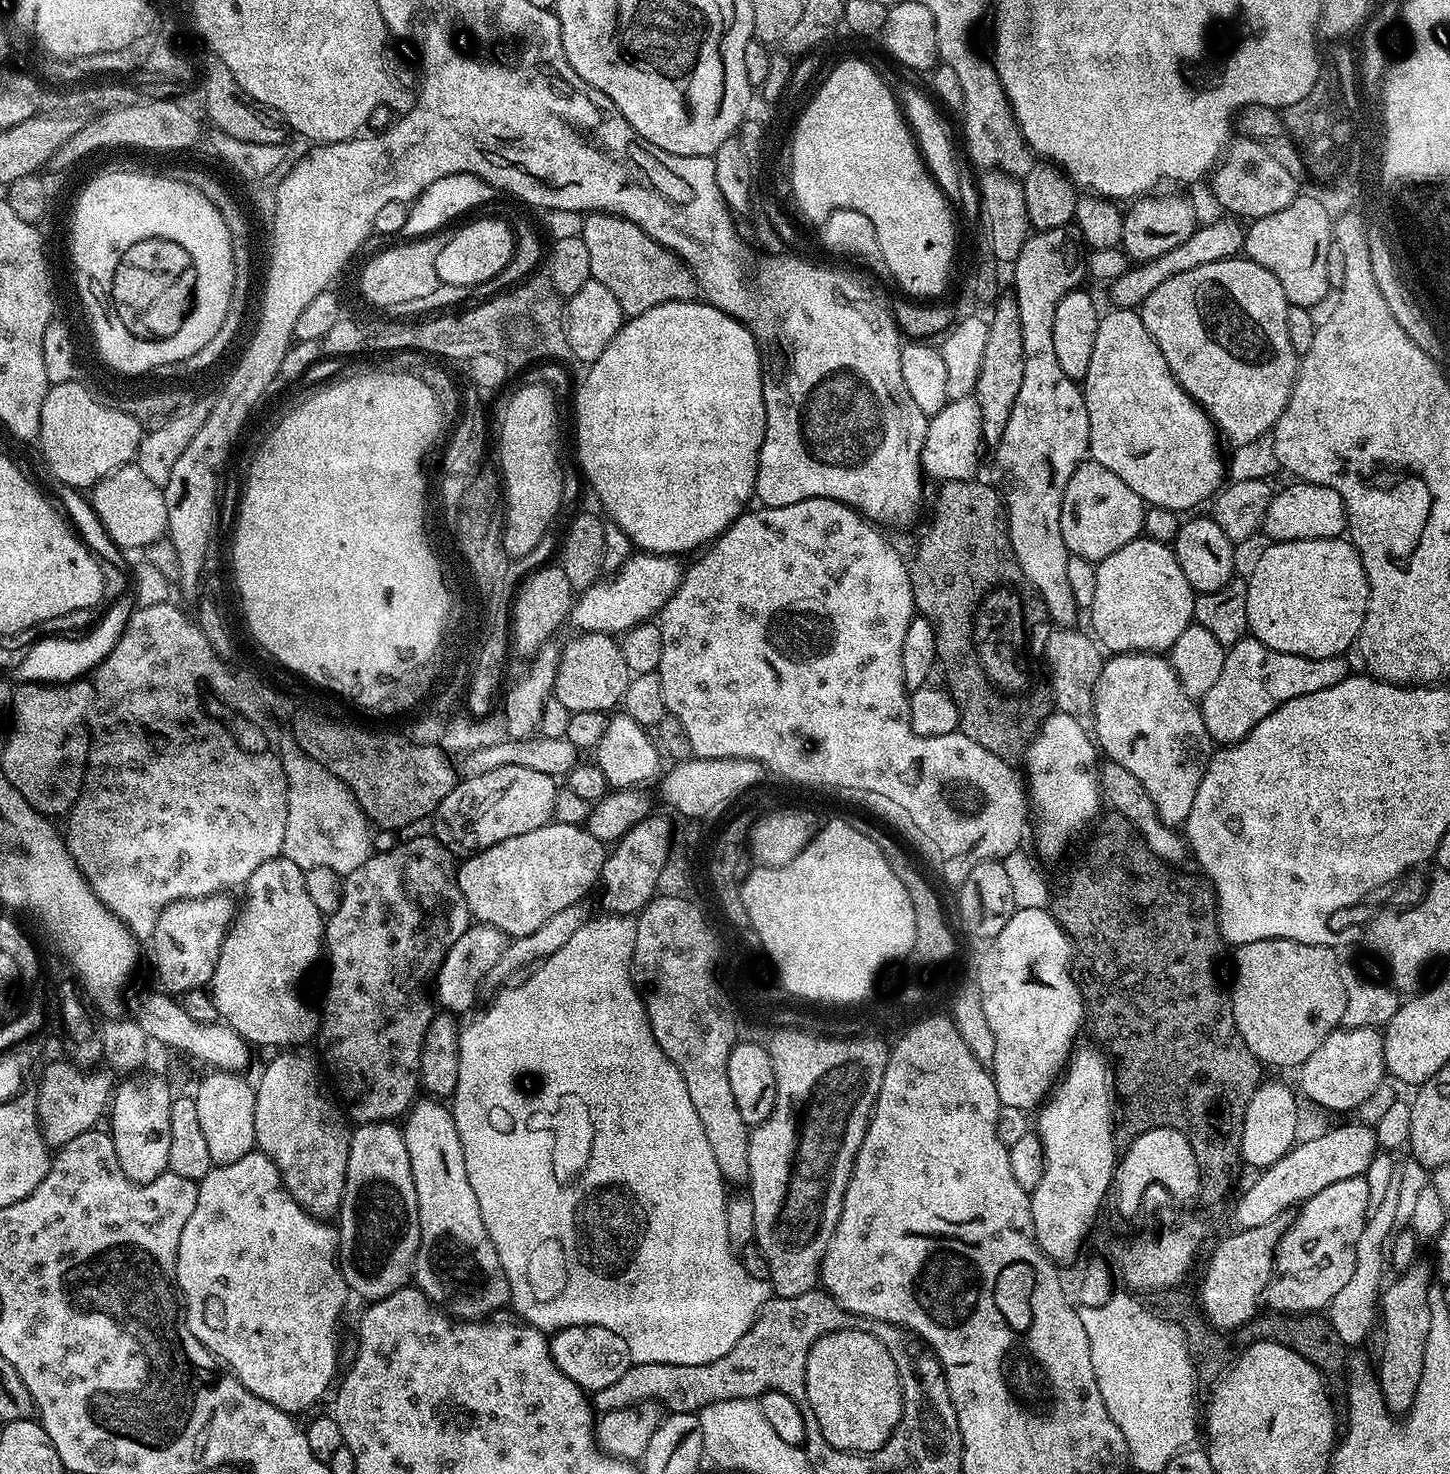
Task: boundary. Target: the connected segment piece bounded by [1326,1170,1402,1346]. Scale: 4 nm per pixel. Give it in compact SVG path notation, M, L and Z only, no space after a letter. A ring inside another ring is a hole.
M1398 1170L1394 1171L1387 1183L1387 1191L1385 1191L1383 1199L1371 1205L1362 1234L1358 1238L1358 1245L1355 1247L1354 1273L1351 1274L1345 1286L1338 1290L1326 1309L1326 1318L1329 1324L1338 1334L1340 1340L1347 1346L1353 1346L1353 1344L1362 1341L1378 1316L1384 1264L1386 1268L1386 1251L1396 1224L1395 1212L1397 1210L1400 1183L1402 1182L1400 1176Z

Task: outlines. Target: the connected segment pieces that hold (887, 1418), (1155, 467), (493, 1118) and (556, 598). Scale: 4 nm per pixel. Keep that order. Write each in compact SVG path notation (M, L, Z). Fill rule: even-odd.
M838 1328L816 1340L807 1356L805 1390L810 1412L816 1417L823 1437L842 1452L876 1452L892 1437L894 1429L900 1424L903 1400L897 1367L881 1340L865 1329Z
M1116 311L1120 312L1108 312L1100 316L1100 325L1094 338L1094 354L1090 354L1090 370L1086 370L1082 381L1086 414L1090 422L1088 451L1091 459L1097 460L1102 466L1106 466L1106 470L1114 470L1114 474L1118 474L1118 478L1122 478L1122 482L1126 482L1126 486L1130 486L1130 490L1134 490L1134 494L1138 494L1144 499L1145 505L1153 508L1165 508L1177 514L1191 513L1193 510L1199 509L1196 507L1204 499L1207 501L1209 498L1215 497L1218 489L1226 480L1226 460L1225 457L1220 457L1220 448L1216 445L1216 440L1218 441L1218 429L1212 423L1211 416L1204 411L1201 405L1197 404L1196 399L1188 392L1185 392L1184 387L1172 377L1172 372L1168 369L1166 358L1162 358L1162 350L1158 350L1158 346L1150 338L1146 326L1140 321L1139 311Z
M550 954L550 958L549 958L549 959L548 959L548 960L546 960L546 961L543 961L543 963L541 963L541 964L540 964L540 965L539 965L539 967L537 967L537 968L536 968L536 969L535 969L535 972L536 972L536 976L532 976L532 977L530 977L530 978L529 978L529 980L528 980L528 983L526 983L526 984L524 984L524 985L522 985L522 986L521 986L521 988L508 988L508 987L505 987L505 988L504 988L504 989L503 989L503 990L500 990L500 991L504 991L504 990L505 990L505 992L500 992L500 993L498 993L498 994L497 994L497 996L496 996L496 1001L494 1001L494 1002L493 1002L493 1004L492 1004L492 1005L490 1005L490 1006L489 1006L489 1008L488 1008L488 1009L486 1009L486 1010L485 1010L485 1012L484 1012L484 1013L482 1013L482 1014L481 1014L481 1016L480 1016L480 1017L478 1017L478 1018L477 1018L477 1020L476 1020L476 1021L474 1021L474 1022L473 1022L473 1024L472 1024L472 1025L470 1025L470 1026L469 1026L469 1028L467 1028L467 1027L465 1027L465 1028L464 1028L464 1029L463 1029L463 1031L461 1031L461 1034L460 1034L460 1062L459 1062L459 1076L458 1076L458 1086L457 1086L457 1087L456 1087L456 1093L455 1093L455 1095L453 1095L453 1096L452 1096L452 1097L451 1097L451 1098L450 1098L450 1111L451 1111L451 1113L452 1113L452 1117L453 1117L453 1118L454 1118L454 1122L455 1122L455 1123L456 1123L456 1129L457 1129L457 1130L458 1130L458 1138L459 1138L459 1139L460 1139L460 1141L461 1141L461 1142L462 1142L462 1154L463 1154L463 1155L464 1155L464 1157L465 1157L465 1158L466 1158L466 1178L470 1178L470 1190L474 1190L474 1198L478 1198L478 1210L482 1210L482 1222L486 1222L486 1234L490 1234L490 1238L491 1238L491 1239L492 1239L492 1241L493 1241L493 1242L494 1242L494 1250L498 1250L498 1258L499 1258L499 1259L500 1259L500 1261L501 1261L501 1262L502 1262L502 1270L506 1270L506 1278L507 1278L507 1279L508 1279L508 1285L509 1285L509 1286L510 1286L510 1294L511 1294L511 1295L512 1295L512 1298L511 1298L511 1301L510 1301L510 1304L511 1304L511 1307L512 1307L512 1308L513 1308L513 1309L514 1309L514 1308L515 1308L515 1307L516 1307L516 1312L517 1312L517 1314L518 1314L518 1315L520 1315L520 1316L517 1316L517 1317L519 1317L519 1319L520 1319L520 1320L521 1320L521 1321L524 1321L524 1322L527 1322L527 1323L529 1323L529 1324L531 1324L531 1325L532 1325L532 1327L533 1327L533 1328L539 1328L539 1329L540 1329L540 1331L541 1331L541 1332L543 1332L543 1333L545 1333L545 1334L555 1334L555 1333L557 1333L557 1332L560 1332L560 1331L562 1331L562 1330L563 1330L563 1329L564 1329L564 1328L568 1328L568 1327L605 1327L605 1328L606 1328L606 1330L610 1330L610 1331L613 1331L613 1332L614 1332L614 1334L618 1334L618 1336L619 1336L619 1337L621 1337L621 1338L622 1338L622 1339L623 1339L623 1341L624 1341L624 1342L626 1342L626 1346L628 1346L628 1347L629 1347L629 1358L630 1358L630 1360L631 1360L631 1363L632 1363L632 1364L690 1364L690 1365L694 1365L694 1364L710 1364L710 1363L712 1363L712 1362L714 1362L714 1361L715 1361L715 1360L718 1360L718 1359L720 1359L720 1358L722 1358L722 1357L723 1357L723 1356L725 1356L725 1355L726 1355L726 1354L730 1354L730 1350L734 1350L734 1346L735 1346L735 1345L736 1345L736 1343L737 1343L737 1342L738 1342L738 1340L739 1340L739 1339L740 1339L740 1338L742 1338L742 1337L743 1337L743 1336L744 1336L744 1335L745 1335L745 1334L746 1334L746 1332L747 1332L747 1331L748 1331L748 1330L750 1330L750 1328L751 1328L751 1326L752 1326L752 1323L753 1323L753 1322L755 1322L755 1321L756 1321L756 1318L757 1318L757 1316L759 1316L759 1314L760 1314L760 1312L761 1312L761 1311L762 1311L762 1310L763 1310L763 1309L764 1309L764 1305L765 1305L765 1304L767 1304L767 1303L768 1303L768 1301L769 1301L769 1300L771 1300L771 1299L773 1299L773 1296L774 1296L774 1293L773 1293L773 1291L772 1291L772 1289L771 1289L771 1287L770 1287L770 1284L769 1284L769 1281L768 1281L768 1280L759 1280L759 1279L758 1279L758 1278L754 1278L754 1277L753 1277L753 1276L752 1276L752 1275L750 1275L750 1273L748 1273L748 1272L747 1272L747 1271L746 1271L746 1269L745 1269L745 1268L744 1268L744 1261L743 1261L743 1259L741 1259L741 1257L740 1257L740 1256L739 1256L739 1255L737 1255L737 1253L736 1253L736 1252L735 1252L735 1251L734 1251L734 1249L733 1249L733 1246L732 1246L732 1243L731 1243L731 1242L729 1242L729 1240L728 1240L728 1235L727 1235L727 1234L726 1234L726 1195L725 1195L725 1196L724 1196L724 1188L725 1188L725 1189L726 1189L726 1181L725 1181L725 1179L724 1179L724 1177L723 1177L723 1176L721 1176L721 1175L720 1175L720 1171L719 1171L719 1170L718 1170L718 1162L714 1162L714 1150L710 1150L710 1142L709 1142L709 1141L708 1141L708 1139L707 1139L707 1138L706 1138L706 1130L702 1130L702 1121L701 1121L701 1120L699 1120L699 1118L698 1118L698 1114L697 1114L697 1112L695 1112L695 1110L694 1110L694 1106L693 1106L693 1104L692 1104L692 1103L691 1103L691 1102L690 1102L690 1094L689 1094L689 1092L688 1092L688 1091L687 1091L687 1090L686 1090L686 1082L685 1082L685 1081L684 1081L684 1079L683 1079L683 1078L682 1078L682 1074L681 1074L681 1073L680 1073L680 1071L679 1071L679 1070L678 1070L678 1066L674 1066L674 1062L670 1062L670 1058L666 1058L666 1054L665 1054L665 1053L664 1053L664 1052L663 1052L663 1051L662 1051L662 1049L660 1049L660 1047L659 1047L659 1046L658 1046L658 1042L657 1042L657 1041L656 1041L656 1039L655 1039L655 1038L654 1038L654 1034L653 1034L653 1033L652 1033L652 1027L651 1027L651 1026L650 1026L650 1022L649 1022L649 1021L648 1021L648 1011L647 1011L647 1010L646 1010L646 1009L644 1009L644 1002L643 1002L643 999L642 999L642 996L641 996L641 993L640 993L640 992L639 992L639 991L638 991L638 988L637 988L637 985L636 985L636 984L635 984L635 983L633 983L633 981L632 981L632 980L631 980L631 979L630 979L630 966L620 966L620 958L612 958L612 956L559 956L559 954Z
M541 566L519 581L511 601L510 640L524 658L536 655L538 649L553 639L556 627L569 619L574 603L574 589L566 570L559 566Z

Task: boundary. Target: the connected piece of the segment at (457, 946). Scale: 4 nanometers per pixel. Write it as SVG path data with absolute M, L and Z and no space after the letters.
M473 923L454 942L442 962L442 966L436 972L434 981L434 1000L443 1011L453 1014L468 1012L476 1004L476 991L488 979L490 970L502 958L502 954L508 949L510 937L505 932L498 930L489 924Z

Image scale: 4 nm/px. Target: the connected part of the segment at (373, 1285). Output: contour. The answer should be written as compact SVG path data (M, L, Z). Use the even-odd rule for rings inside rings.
M392 1122L361 1124L351 1133L344 1197L338 1213L338 1263L349 1289L355 1295L357 1292L364 1302L386 1298L413 1279L416 1251L420 1245L418 1194L414 1190L410 1154L406 1154L403 1131L396 1127Z

